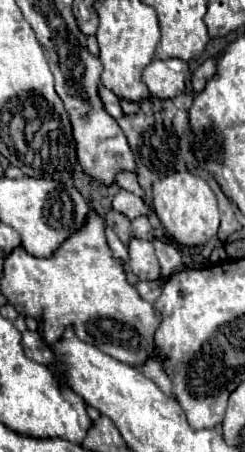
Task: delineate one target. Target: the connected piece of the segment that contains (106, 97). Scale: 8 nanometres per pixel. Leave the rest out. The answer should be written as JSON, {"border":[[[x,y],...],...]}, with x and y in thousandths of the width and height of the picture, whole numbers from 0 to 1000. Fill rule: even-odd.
{"border":[[[408,192],[408,206],[416,206],[416,223],[424,223],[424,237],[433,237],[433,246],[465,259],[465,263],[490,263],[490,259],[506,259],[506,250],[498,250],[498,237],[490,237],[490,219],[449,201],[449,197],[433,197],[433,192]]]}

